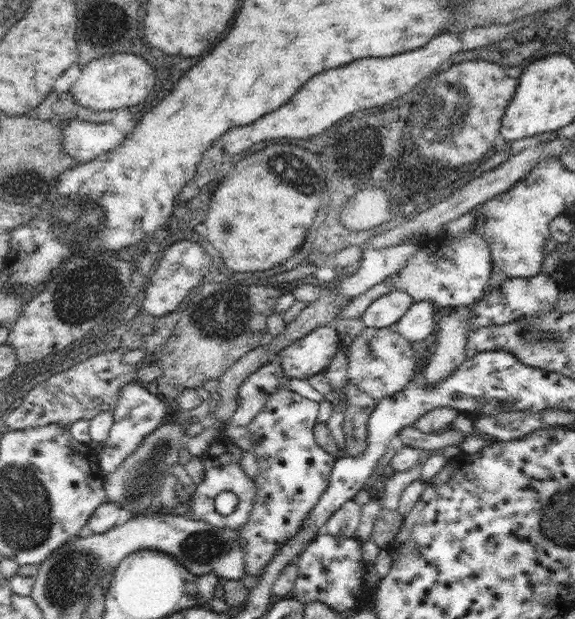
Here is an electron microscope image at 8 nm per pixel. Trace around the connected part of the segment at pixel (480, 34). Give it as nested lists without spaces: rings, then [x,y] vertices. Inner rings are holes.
[[[485,26],[485,28],[471,28],[471,30],[451,30],[437,33],[424,47],[402,52],[387,58],[365,58],[354,60],[343,68],[331,68],[307,80],[307,84],[282,107],[275,112],[266,114],[263,118],[255,120],[249,126],[231,127],[222,137],[221,144],[227,154],[235,156],[245,149],[249,149],[255,142],[265,142],[271,138],[281,136],[315,136],[315,132],[323,132],[347,116],[347,112],[357,112],[359,108],[371,108],[375,104],[387,104],[409,90],[413,90],[423,78],[427,78],[435,68],[443,64],[441,58],[453,56],[455,52],[481,48],[491,42],[503,40],[503,36],[511,34],[509,26]],[[459,32],[459,34],[455,34]]]

